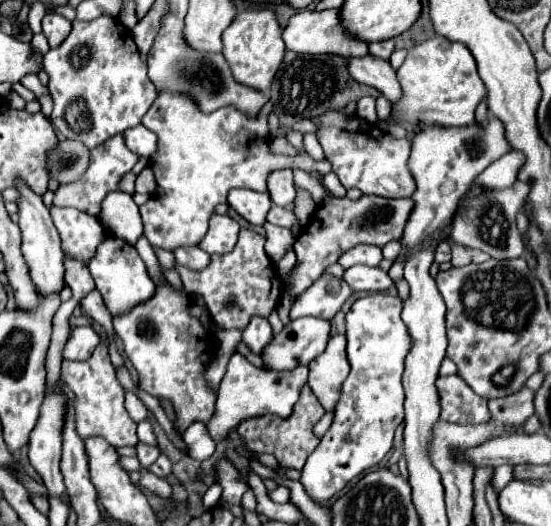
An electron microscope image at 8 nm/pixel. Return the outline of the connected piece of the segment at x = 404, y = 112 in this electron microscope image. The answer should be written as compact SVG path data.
M439 35L407 51L403 65L397 69L397 79L403 87L403 99L395 105L393 113L411 125L417 121L431 121L443 127L473 125L475 109L487 95L469 49L463 43L455 43Z

